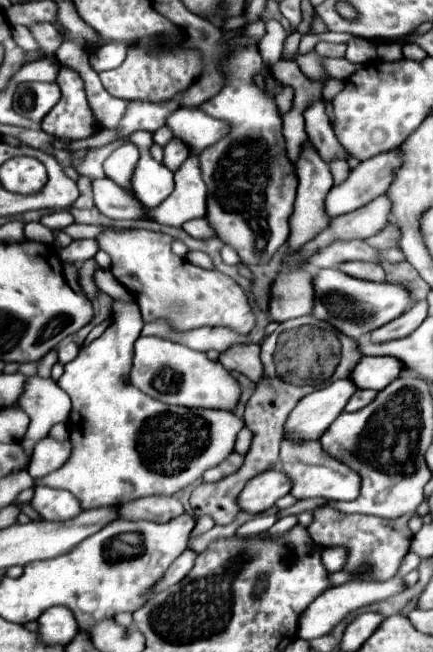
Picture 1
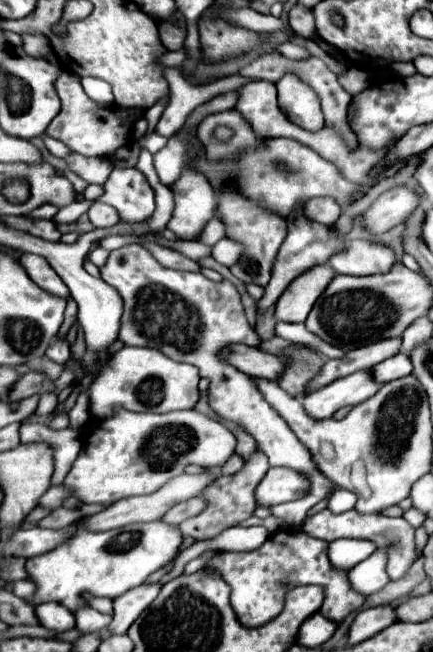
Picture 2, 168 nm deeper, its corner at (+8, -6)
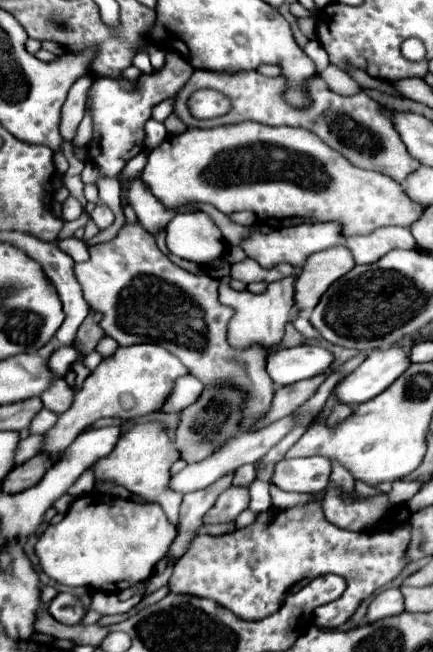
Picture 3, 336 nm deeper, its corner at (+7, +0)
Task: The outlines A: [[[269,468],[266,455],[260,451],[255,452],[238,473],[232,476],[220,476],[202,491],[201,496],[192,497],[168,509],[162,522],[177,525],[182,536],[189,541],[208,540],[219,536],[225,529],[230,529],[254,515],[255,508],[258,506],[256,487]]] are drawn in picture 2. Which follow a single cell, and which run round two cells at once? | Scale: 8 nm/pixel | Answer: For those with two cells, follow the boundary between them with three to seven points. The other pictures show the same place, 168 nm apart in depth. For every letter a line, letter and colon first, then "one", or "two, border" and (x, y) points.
A: two, border (201, 496), (206, 500), (204, 509), (199, 514), (186, 518), (177, 525)

